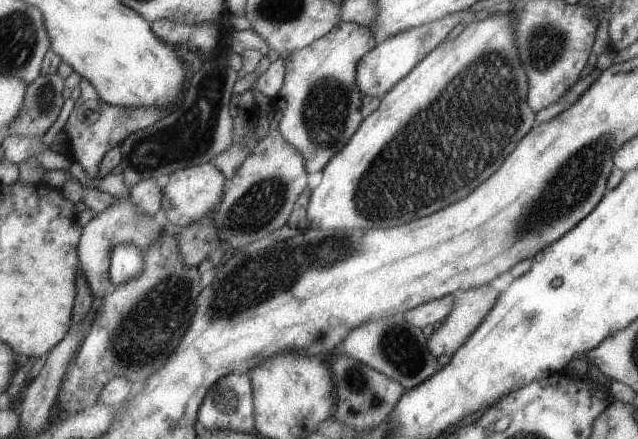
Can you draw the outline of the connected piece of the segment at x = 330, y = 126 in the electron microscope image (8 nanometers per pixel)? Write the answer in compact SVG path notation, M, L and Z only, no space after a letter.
M341 21L310 45L291 52L284 60L283 82L277 94L270 98L270 104L273 111L281 113L277 124L279 134L303 157L307 173L321 171L329 159L349 142L361 124L363 117L359 107L362 94L355 82L356 64L377 41L375 34L367 27Z

